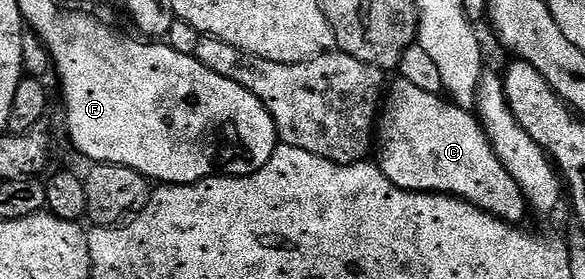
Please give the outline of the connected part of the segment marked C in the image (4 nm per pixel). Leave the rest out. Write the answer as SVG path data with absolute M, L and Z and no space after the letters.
M396 80L393 86L391 83L378 118L378 154L379 150L380 171L398 188L421 194L451 194L509 224L523 223L523 218L530 214L528 199L504 166L503 157L480 125L479 117L456 106L447 97L422 92L422 88L414 88L414 84L403 80Z

